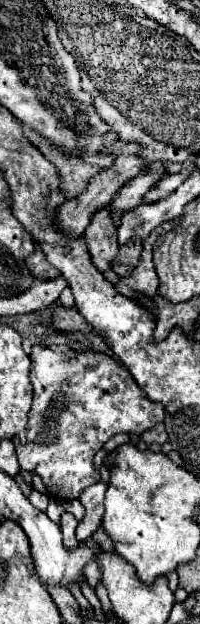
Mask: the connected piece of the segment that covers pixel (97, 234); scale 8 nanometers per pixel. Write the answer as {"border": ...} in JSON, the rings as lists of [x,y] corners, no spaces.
{"border":[[[102,208],[94,214],[90,226],[84,230],[84,238],[86,238],[88,252],[90,252],[96,268],[100,272],[112,270],[112,260],[116,258],[120,246],[116,240],[116,226],[106,208]]]}

